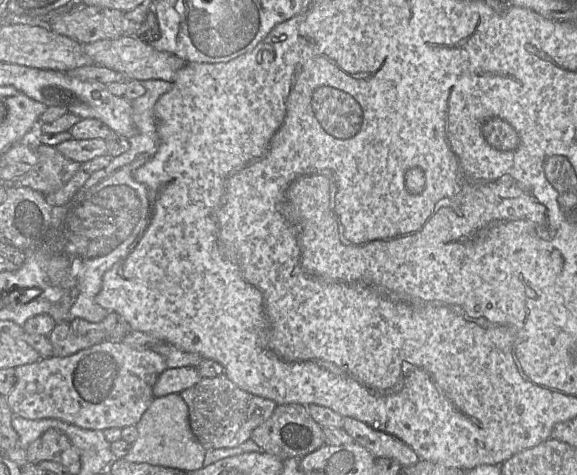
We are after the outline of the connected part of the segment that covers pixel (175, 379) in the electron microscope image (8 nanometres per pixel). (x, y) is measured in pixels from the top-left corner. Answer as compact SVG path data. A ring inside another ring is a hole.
M194 366L167 368L158 377L153 396L162 397L171 393L180 393L198 383L202 377Z

